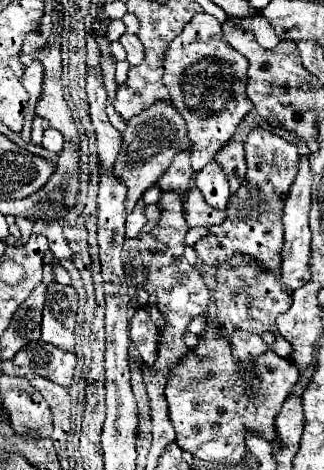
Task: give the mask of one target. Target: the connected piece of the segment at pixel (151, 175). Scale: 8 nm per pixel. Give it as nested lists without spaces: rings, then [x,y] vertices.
[[[159,103],[157,107],[149,107],[149,111],[141,111],[141,115],[133,117],[127,123],[117,161],[113,165],[113,175],[127,187],[127,201],[125,201],[127,213],[133,211],[137,199],[149,187],[153,187],[157,179],[167,171],[173,155],[177,155],[181,147],[189,149],[189,139],[185,139],[185,121],[181,119],[181,115],[175,111],[173,105],[165,107],[165,103]]]

